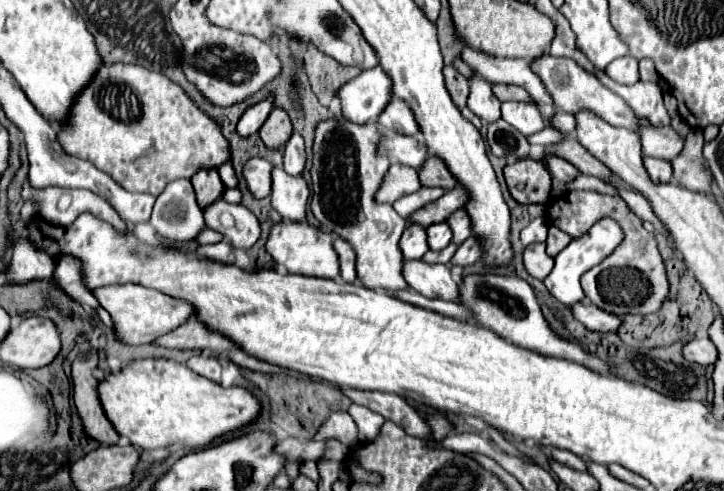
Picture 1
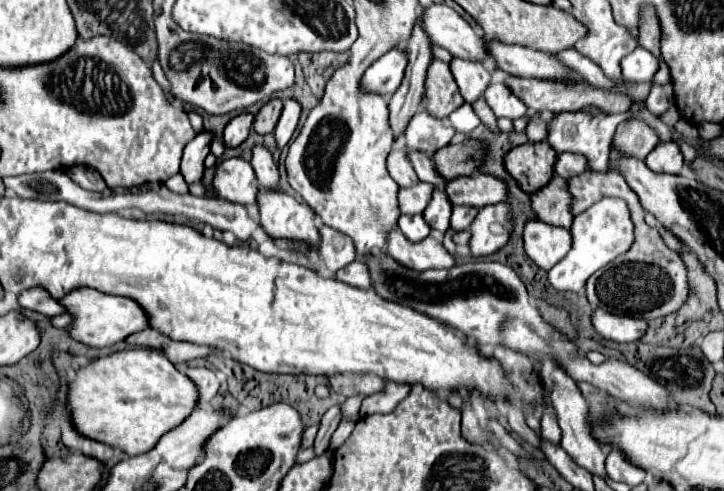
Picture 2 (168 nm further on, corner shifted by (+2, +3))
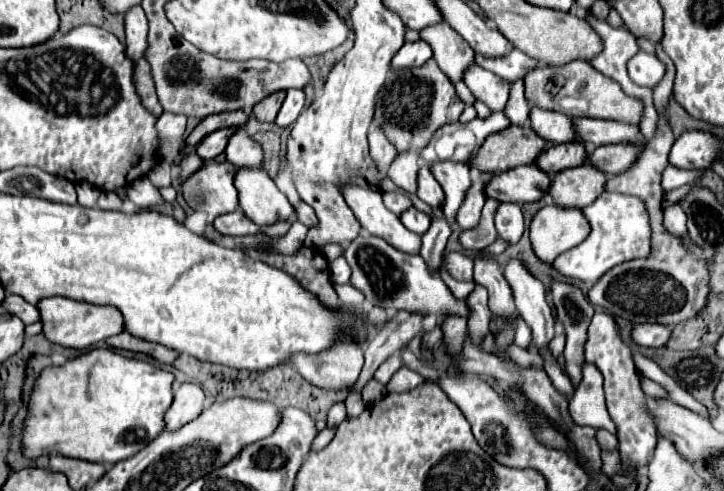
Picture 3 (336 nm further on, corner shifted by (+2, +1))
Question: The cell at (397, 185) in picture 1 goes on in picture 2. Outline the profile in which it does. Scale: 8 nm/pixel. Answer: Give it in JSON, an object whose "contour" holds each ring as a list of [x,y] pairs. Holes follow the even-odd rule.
{"contour":[[[394,149],[394,151],[388,155],[388,171],[390,171],[392,179],[394,179],[400,187],[410,187],[410,185],[418,183],[416,171],[412,169],[412,163],[408,161],[404,149],[400,149],[400,151]]]}

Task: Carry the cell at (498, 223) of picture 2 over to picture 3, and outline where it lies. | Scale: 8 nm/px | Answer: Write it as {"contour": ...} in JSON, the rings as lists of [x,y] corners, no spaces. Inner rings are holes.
{"contour":[[[502,203],[496,211],[496,231],[498,237],[518,243],[524,233],[524,217],[518,203]]]}

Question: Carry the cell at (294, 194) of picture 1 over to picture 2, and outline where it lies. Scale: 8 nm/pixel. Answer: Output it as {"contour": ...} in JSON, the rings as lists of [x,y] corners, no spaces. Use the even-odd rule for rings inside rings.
{"contour":[[[254,147],[254,157],[252,157],[252,167],[256,171],[256,177],[258,177],[258,185],[262,189],[276,189],[280,191],[280,169],[278,165],[274,163],[270,151],[266,147]]]}

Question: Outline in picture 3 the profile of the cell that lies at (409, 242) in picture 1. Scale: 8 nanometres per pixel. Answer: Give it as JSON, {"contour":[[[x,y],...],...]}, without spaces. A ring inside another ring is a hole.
{"contour":[[[410,207],[410,209],[406,209],[406,211],[400,215],[400,221],[402,221],[404,227],[408,227],[410,231],[414,231],[414,233],[418,233],[418,235],[424,235],[424,231],[428,231],[432,219],[430,219],[430,215],[418,211],[416,207]]]}

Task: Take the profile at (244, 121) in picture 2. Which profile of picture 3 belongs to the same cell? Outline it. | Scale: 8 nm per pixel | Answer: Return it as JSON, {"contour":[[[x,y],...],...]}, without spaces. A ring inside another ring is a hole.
{"contour":[[[234,127],[232,129],[218,129],[218,131],[212,131],[208,133],[196,147],[196,153],[202,161],[210,161],[214,159],[216,155],[220,155],[226,147],[226,141],[228,141],[228,135],[232,135],[232,131],[236,131]]]}

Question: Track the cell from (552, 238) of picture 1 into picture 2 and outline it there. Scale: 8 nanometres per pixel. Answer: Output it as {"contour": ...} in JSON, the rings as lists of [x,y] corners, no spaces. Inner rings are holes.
{"contour":[[[554,177],[550,185],[540,189],[540,193],[532,195],[532,209],[538,213],[540,221],[556,227],[570,229],[572,227],[572,213],[568,213],[570,197],[566,189],[566,179]]]}

